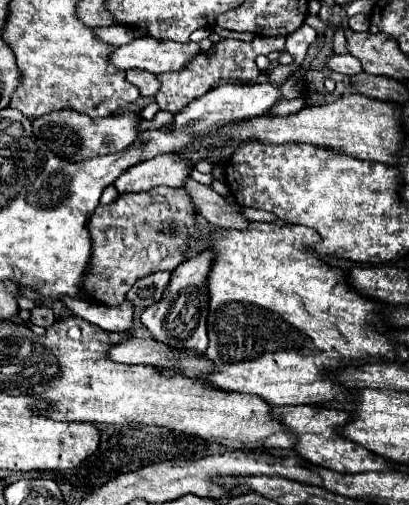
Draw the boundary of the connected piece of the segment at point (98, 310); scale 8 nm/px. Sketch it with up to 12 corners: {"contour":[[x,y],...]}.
{"contour":[[62,297],[74,317],[104,331],[128,331],[134,307],[96,305],[78,297]]}

